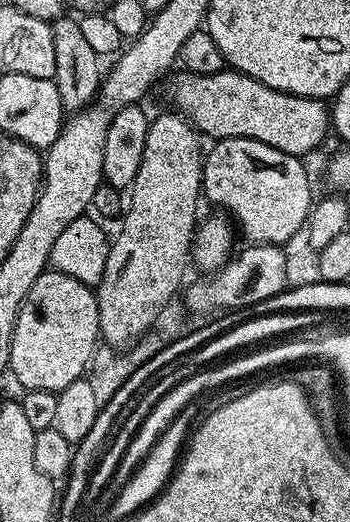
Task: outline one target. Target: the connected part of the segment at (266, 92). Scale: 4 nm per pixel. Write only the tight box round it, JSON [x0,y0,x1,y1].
[169,67,331,158]

